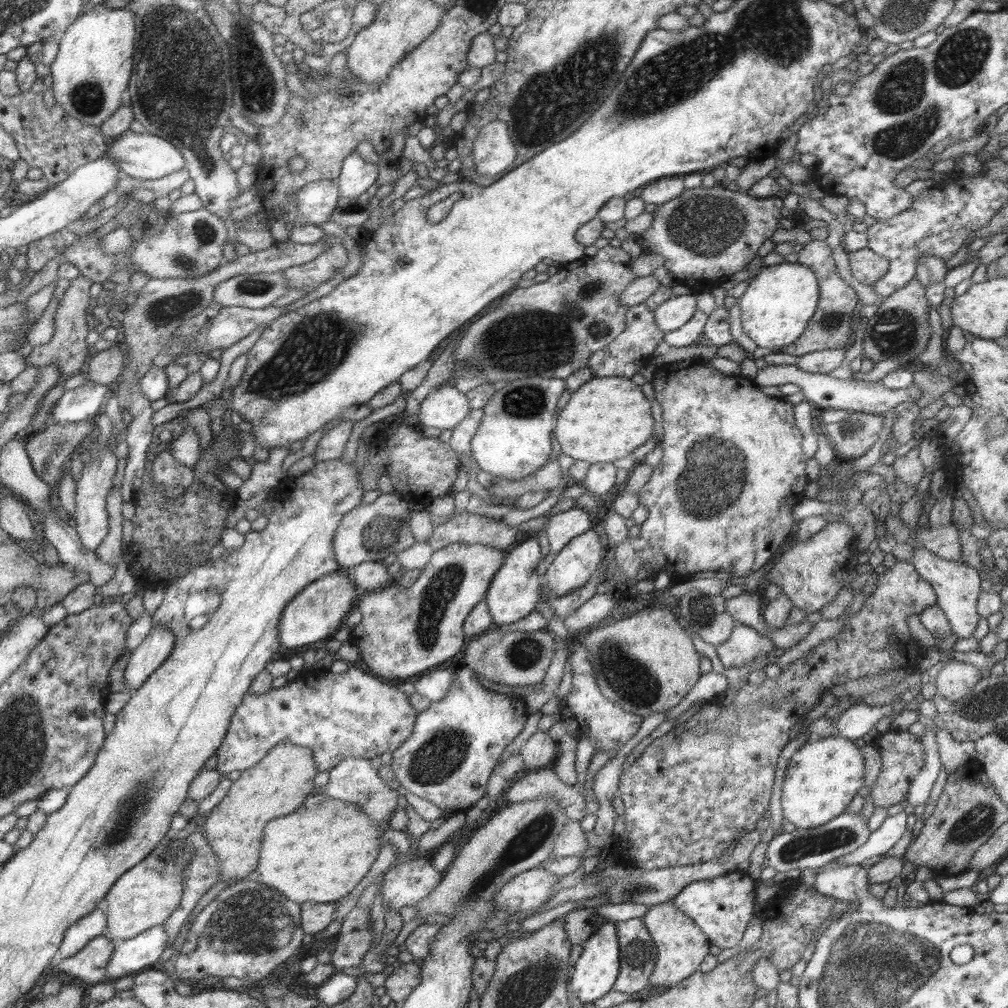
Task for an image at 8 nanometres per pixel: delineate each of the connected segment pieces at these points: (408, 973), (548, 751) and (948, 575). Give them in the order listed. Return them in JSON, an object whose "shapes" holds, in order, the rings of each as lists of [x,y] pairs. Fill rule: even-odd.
{"shapes":[[[[412,961],[392,964],[392,969],[384,980],[383,988],[391,1001],[401,1004],[419,984],[419,980],[421,980],[419,966]]],[[[538,729],[519,749],[524,770],[552,765],[556,752],[557,743],[551,740],[547,732],[541,732]]],[[[922,545],[913,549],[913,555],[909,561],[915,566],[919,577],[932,586],[936,596],[936,606],[944,613],[952,633],[957,635],[959,639],[972,638],[979,619],[976,612],[976,602],[980,593],[979,582],[981,579],[979,579],[977,570],[962,561],[943,560]]]]}

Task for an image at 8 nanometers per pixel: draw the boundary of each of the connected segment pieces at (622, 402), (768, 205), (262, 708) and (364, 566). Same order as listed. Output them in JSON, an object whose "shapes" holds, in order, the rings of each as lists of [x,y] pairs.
{"shapes":[[[[621,376],[591,377],[571,392],[553,430],[563,455],[575,461],[611,463],[630,454],[653,433],[650,403],[639,385]]],[[[715,183],[712,188],[689,188],[672,200],[657,205],[657,210],[652,213],[651,226],[637,236],[639,246],[645,250],[645,253],[661,254],[664,258],[665,269],[685,286],[697,292],[710,291],[734,273],[745,270],[745,265],[757,255],[759,246],[767,238],[770,239],[771,234],[775,232],[779,219],[782,218],[782,207],[780,194],[756,198],[750,192],[727,190],[723,183]]],[[[353,666],[340,674],[317,668],[303,671],[279,689],[271,688],[261,695],[248,692],[243,695],[231,716],[222,744],[219,744],[218,750],[214,753],[218,757],[214,768],[221,776],[227,776],[228,772],[235,772],[237,769],[251,768],[255,763],[260,763],[275,744],[281,742],[306,747],[312,753],[317,771],[328,771],[345,758],[370,760],[380,757],[385,752],[393,753],[411,734],[416,721],[415,709],[409,705],[407,697],[397,688],[386,684],[384,680],[376,678],[371,673],[365,674]]],[[[380,561],[362,562],[349,569],[350,578],[358,592],[369,592],[381,589],[395,577],[387,574],[387,566]]]]}

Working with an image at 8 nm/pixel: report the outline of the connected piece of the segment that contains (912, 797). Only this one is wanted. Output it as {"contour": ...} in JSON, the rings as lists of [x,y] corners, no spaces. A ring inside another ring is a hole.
{"contour":[[[930,728],[923,730],[921,742],[924,749],[924,765],[915,775],[913,781],[909,785],[905,803],[908,810],[919,811],[923,807],[923,803],[927,801],[929,790],[939,774],[942,767],[936,744],[936,735]]]}

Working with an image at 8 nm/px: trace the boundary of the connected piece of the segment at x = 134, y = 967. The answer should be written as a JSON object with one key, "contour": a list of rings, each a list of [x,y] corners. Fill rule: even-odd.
{"contour":[[[153,925],[143,932],[114,945],[105,967],[106,980],[113,980],[152,968],[167,945],[162,925]]]}

